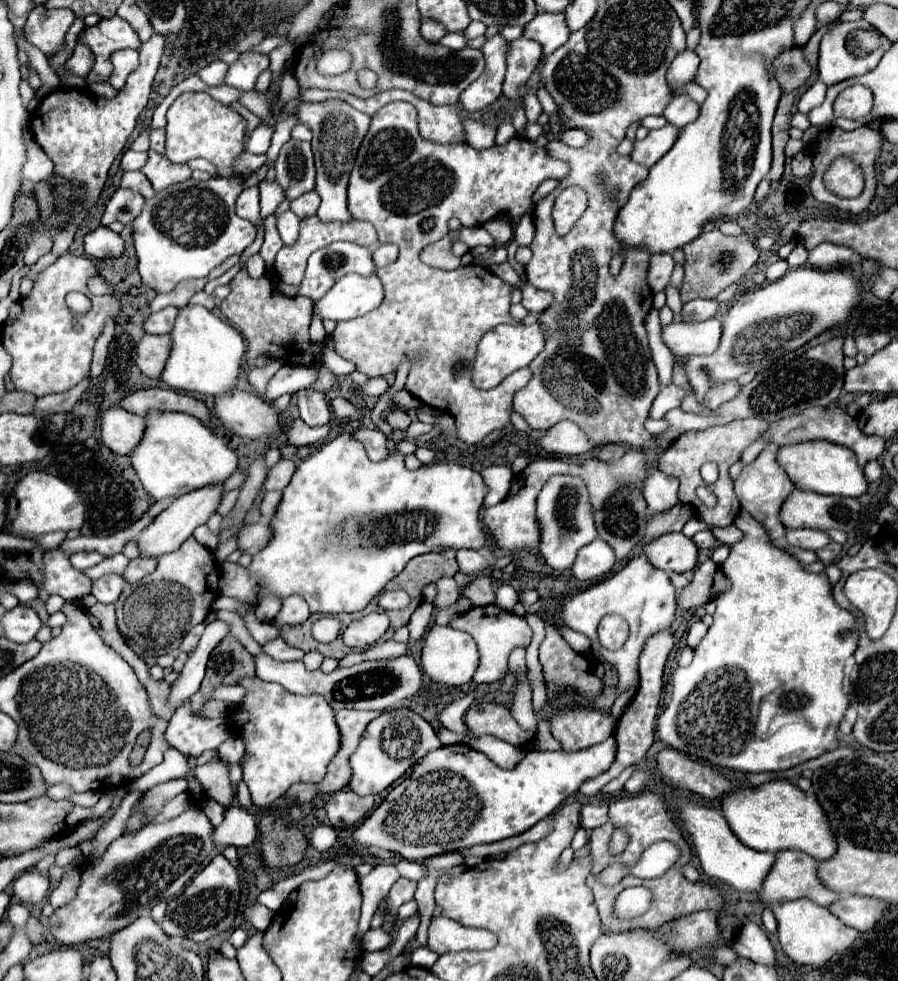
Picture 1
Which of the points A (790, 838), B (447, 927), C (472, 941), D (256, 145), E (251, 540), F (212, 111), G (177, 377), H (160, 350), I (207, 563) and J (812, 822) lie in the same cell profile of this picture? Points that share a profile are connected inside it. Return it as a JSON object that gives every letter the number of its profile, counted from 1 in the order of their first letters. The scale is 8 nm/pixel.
{"A":1,"B":2,"C":2,"D":3,"E":4,"F":5,"G":6,"H":7,"I":8,"J":1}

